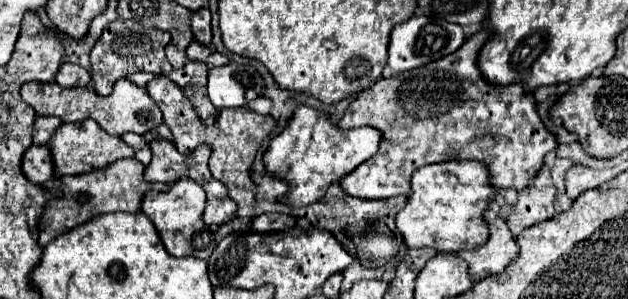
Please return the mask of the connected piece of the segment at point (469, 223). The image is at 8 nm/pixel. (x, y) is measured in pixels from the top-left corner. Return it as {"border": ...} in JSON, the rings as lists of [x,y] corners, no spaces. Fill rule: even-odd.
{"border":[[[449,160],[425,164],[411,178],[411,196],[407,206],[397,214],[397,230],[409,248],[431,246],[439,252],[457,252],[479,246],[489,236],[483,212],[495,196],[489,182],[489,168],[477,160]]]}

